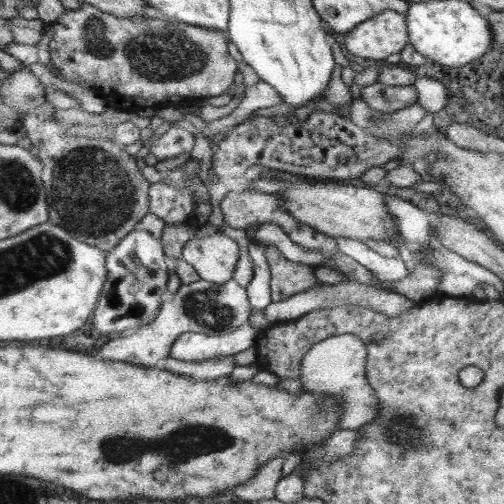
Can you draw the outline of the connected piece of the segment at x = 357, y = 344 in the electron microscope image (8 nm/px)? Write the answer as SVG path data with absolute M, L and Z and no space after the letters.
M352 334L326 338L314 344L301 359L299 377L303 388L318 398L330 398L338 404L342 429L357 430L375 420L379 414L378 400L366 380L367 351L360 338Z

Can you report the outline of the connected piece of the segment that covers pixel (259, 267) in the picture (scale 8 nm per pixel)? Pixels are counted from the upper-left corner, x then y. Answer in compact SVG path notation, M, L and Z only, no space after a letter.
M252 243L248 247L248 254L252 259L254 276L247 286L247 295L251 304L251 313L262 312L271 302L271 272L265 255L266 245Z

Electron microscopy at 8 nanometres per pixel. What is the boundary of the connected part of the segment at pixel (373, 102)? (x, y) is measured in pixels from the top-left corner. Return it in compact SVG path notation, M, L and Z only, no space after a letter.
M376 81L358 88L359 97L374 110L392 113L412 106L417 102L415 86L388 86Z

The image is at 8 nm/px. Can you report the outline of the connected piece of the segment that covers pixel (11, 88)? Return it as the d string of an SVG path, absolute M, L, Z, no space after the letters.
M27 66L10 73L3 80L1 95L5 104L17 108L24 116L33 108L42 106L46 100L43 84Z

